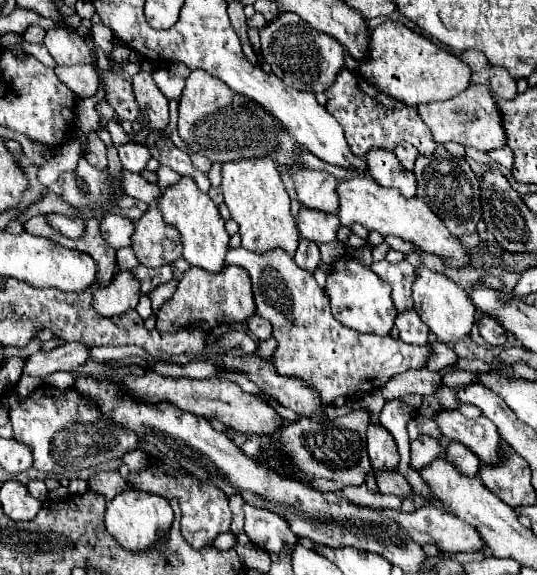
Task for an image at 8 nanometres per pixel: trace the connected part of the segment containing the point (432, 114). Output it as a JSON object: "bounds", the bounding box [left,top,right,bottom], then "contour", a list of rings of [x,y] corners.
{"bounds":[418,84,506,152],"contour":[[[470,84],[462,94],[454,96],[450,100],[444,100],[444,102],[420,104],[418,112],[438,144],[458,142],[462,146],[472,146],[480,152],[490,152],[490,150],[502,148],[506,144],[498,108],[492,100],[490,88],[484,84]]]}

